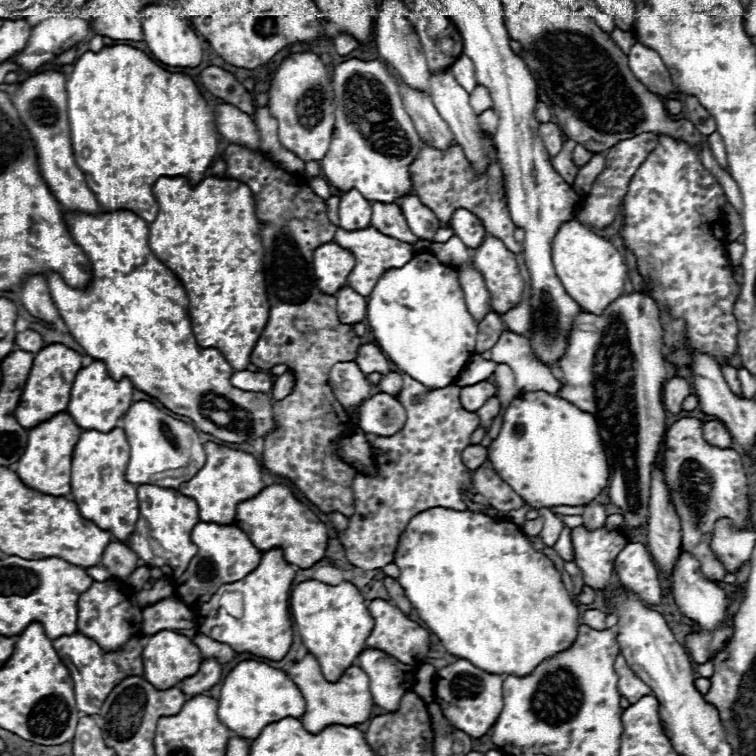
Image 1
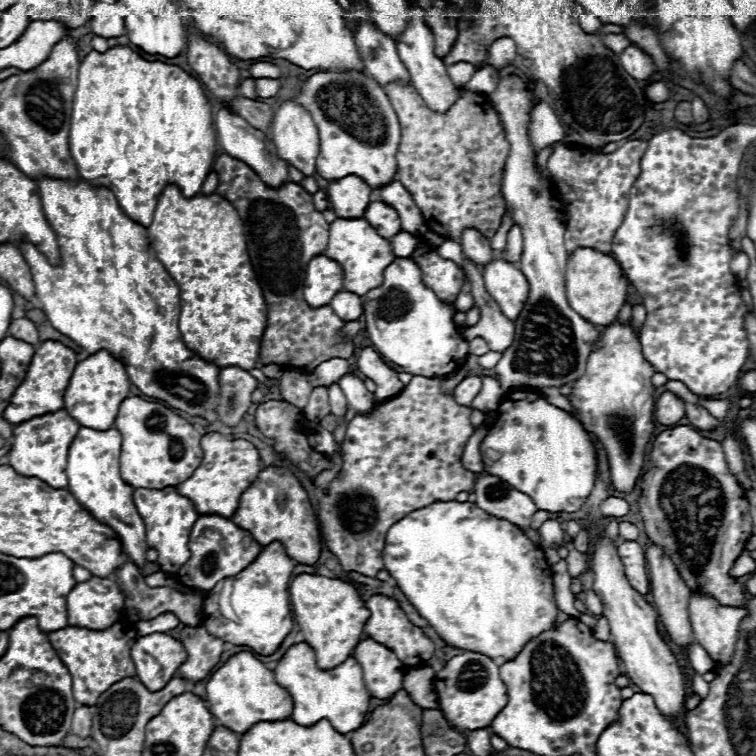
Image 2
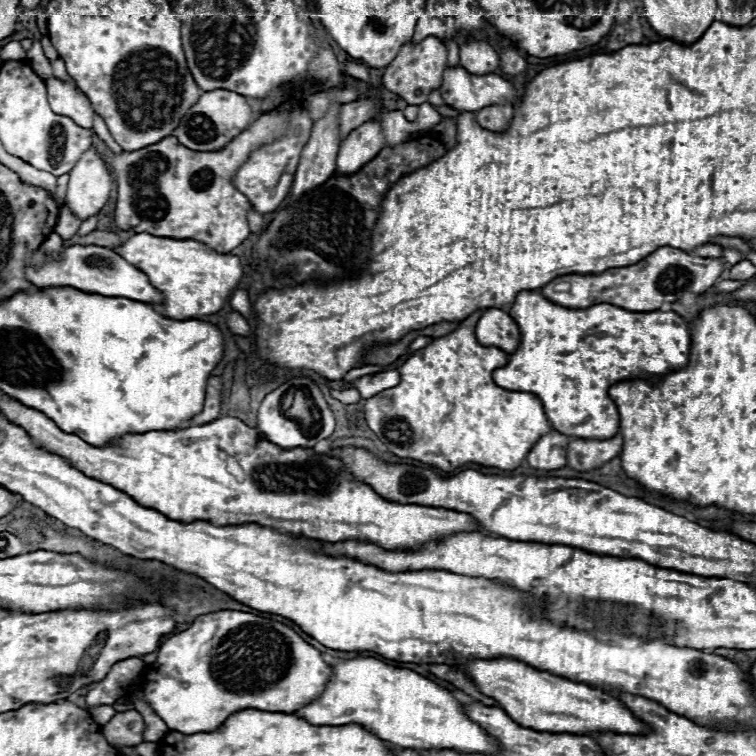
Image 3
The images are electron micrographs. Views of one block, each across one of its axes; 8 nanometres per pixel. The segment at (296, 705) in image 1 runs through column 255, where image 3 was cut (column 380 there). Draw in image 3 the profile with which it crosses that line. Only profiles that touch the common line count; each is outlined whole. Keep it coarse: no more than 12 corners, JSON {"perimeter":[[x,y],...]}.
{"perimeter":[[356,656],[294,712],[412,750],[496,754],[436,682]]}

